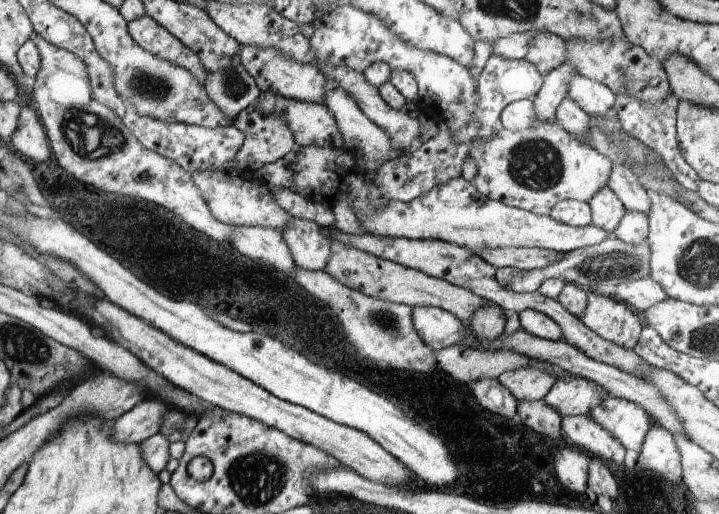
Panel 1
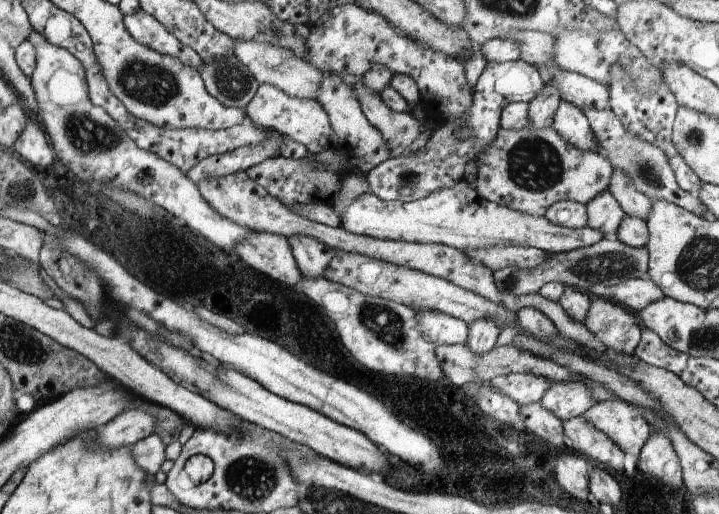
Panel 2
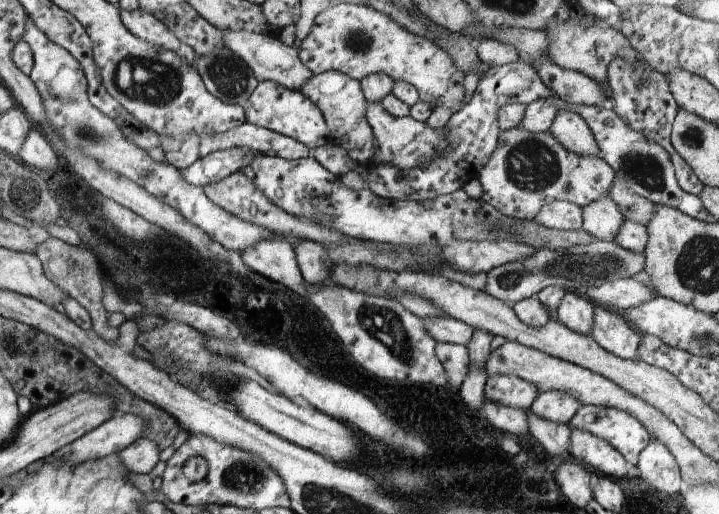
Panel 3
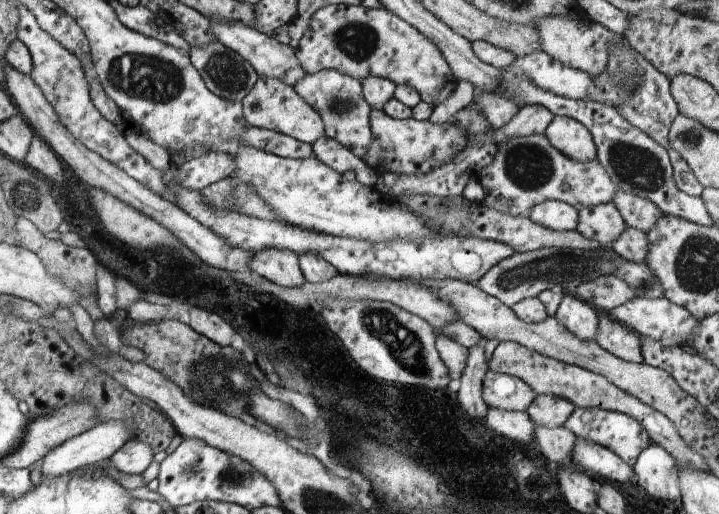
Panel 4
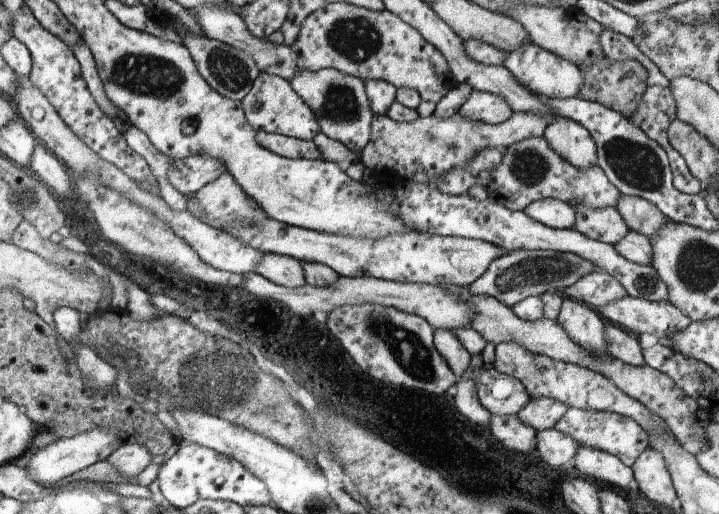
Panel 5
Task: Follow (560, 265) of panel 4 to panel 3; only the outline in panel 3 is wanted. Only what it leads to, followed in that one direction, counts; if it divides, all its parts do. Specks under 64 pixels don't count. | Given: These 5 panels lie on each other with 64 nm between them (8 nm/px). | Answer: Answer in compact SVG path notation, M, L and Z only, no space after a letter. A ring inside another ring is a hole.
M594 240L589 245L570 249L540 249L529 259L506 263L487 272L486 292L511 306L536 296L543 288L559 286L566 291L585 295L588 286L604 278L629 279L645 270L645 253L635 253L619 247L612 241Z

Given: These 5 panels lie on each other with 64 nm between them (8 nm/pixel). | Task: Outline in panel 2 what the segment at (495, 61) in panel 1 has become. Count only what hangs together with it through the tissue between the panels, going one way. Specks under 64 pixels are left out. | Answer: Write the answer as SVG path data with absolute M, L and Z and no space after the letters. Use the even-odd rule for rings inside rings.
M522 58L505 63L487 61L486 68L473 86L473 106L463 116L465 123L458 127L450 121L445 128L435 130L425 146L412 155L392 157L380 163L366 174L369 190L384 201L409 203L438 189L452 188L464 179L465 165L470 160L477 160L477 156L496 138L502 128L501 112L504 108L518 101L529 103L542 90L543 83L538 72L538 68Z

